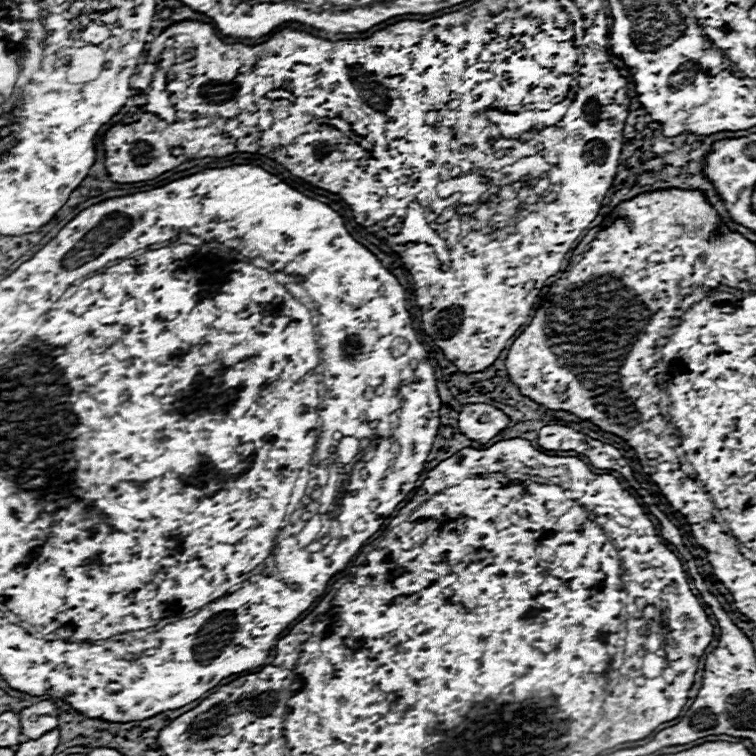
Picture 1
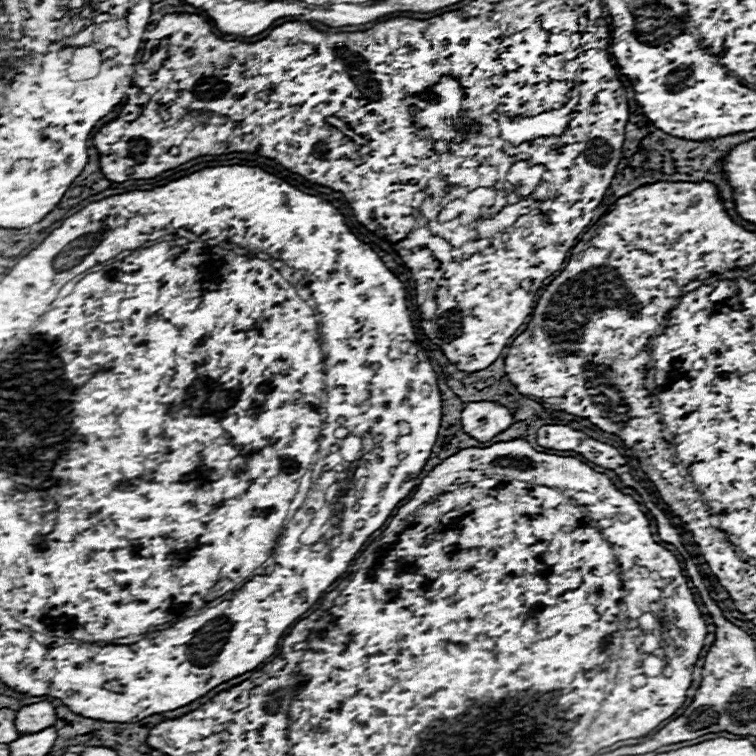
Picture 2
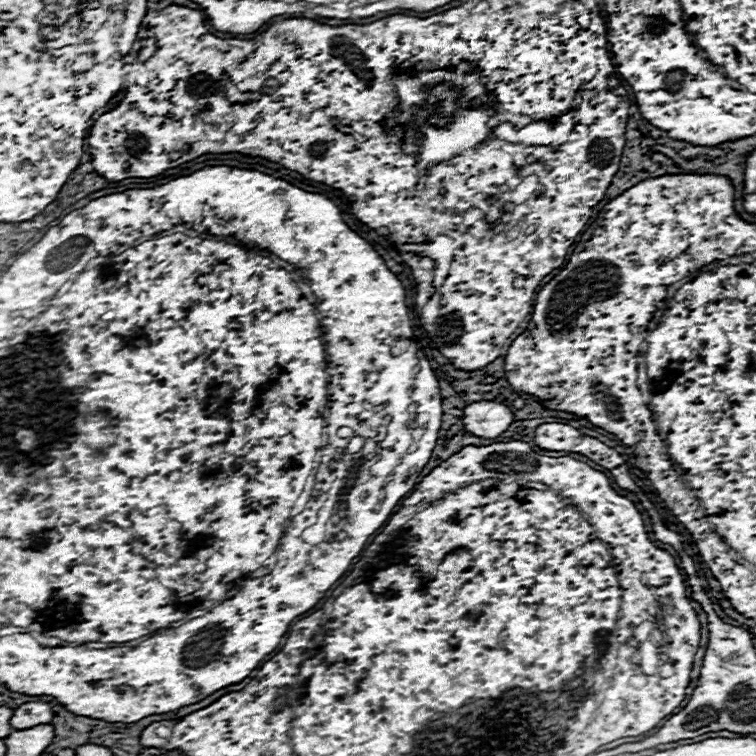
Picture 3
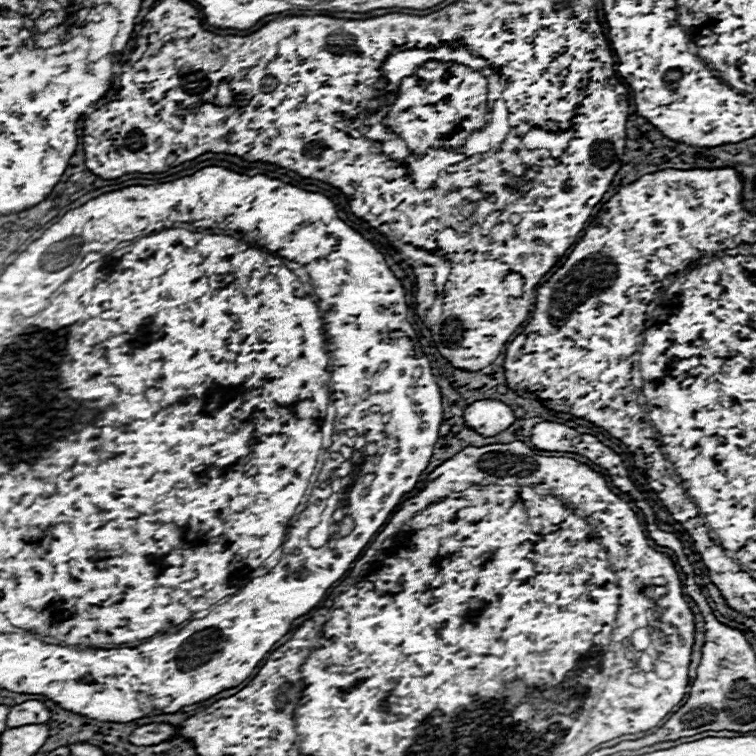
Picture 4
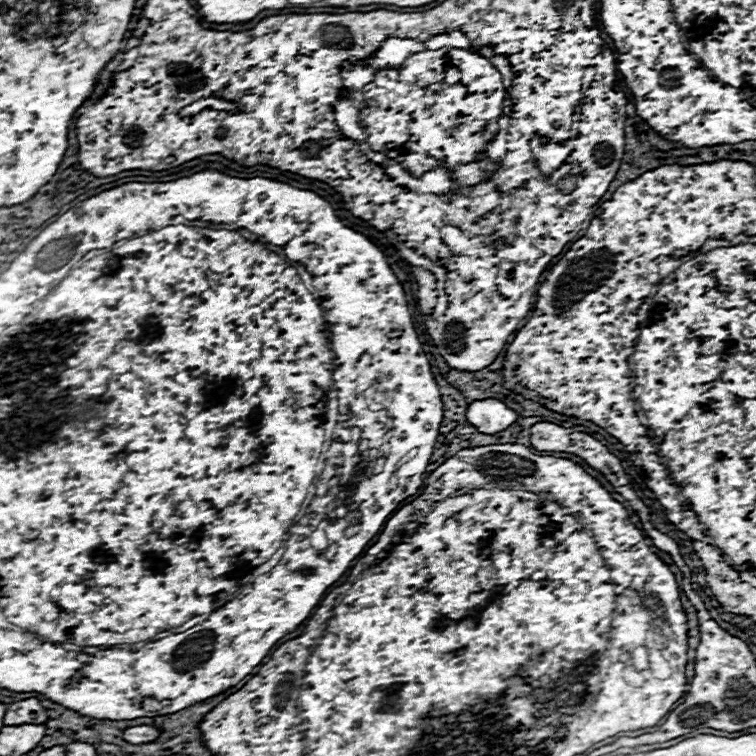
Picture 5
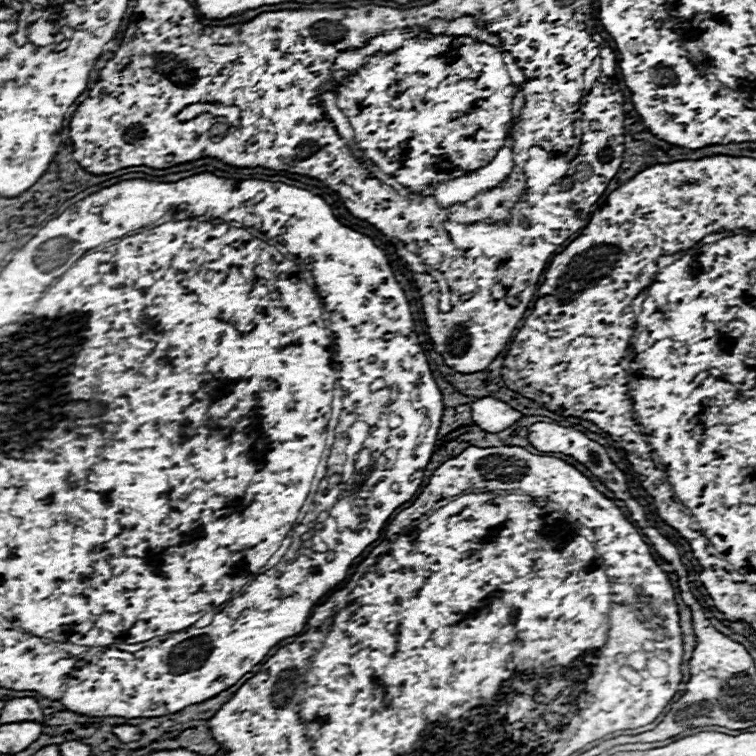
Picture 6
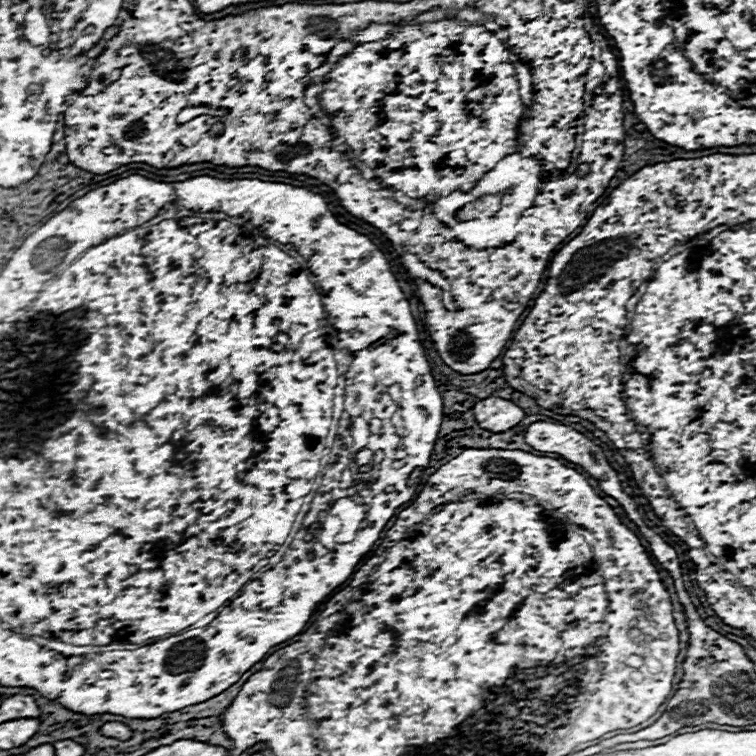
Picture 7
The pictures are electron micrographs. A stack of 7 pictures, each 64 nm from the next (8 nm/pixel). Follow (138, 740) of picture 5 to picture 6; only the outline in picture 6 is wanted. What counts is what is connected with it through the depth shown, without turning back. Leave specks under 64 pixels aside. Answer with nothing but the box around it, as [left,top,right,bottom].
[114,726,142,742]

